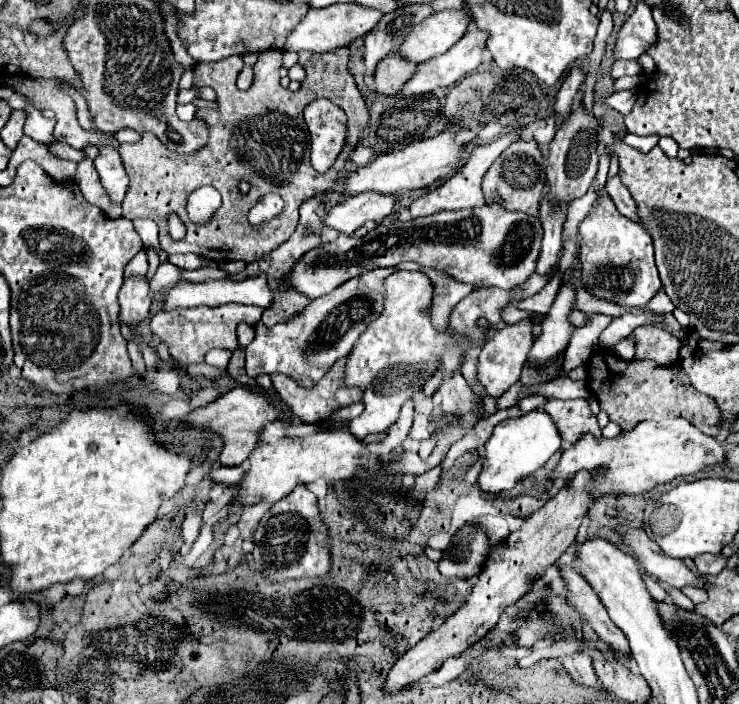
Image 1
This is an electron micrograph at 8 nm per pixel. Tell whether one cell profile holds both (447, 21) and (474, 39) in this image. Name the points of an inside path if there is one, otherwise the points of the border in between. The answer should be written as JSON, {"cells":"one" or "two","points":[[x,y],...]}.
{"cells":"two","points":[[419,64],[432,60],[435,56],[440,56],[447,52],[447,50],[450,50],[465,36],[468,29],[474,26]]}

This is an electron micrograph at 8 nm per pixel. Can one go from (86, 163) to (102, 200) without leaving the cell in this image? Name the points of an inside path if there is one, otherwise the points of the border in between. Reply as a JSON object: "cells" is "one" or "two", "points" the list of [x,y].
{"cells":"one","points":[[90,184]]}

